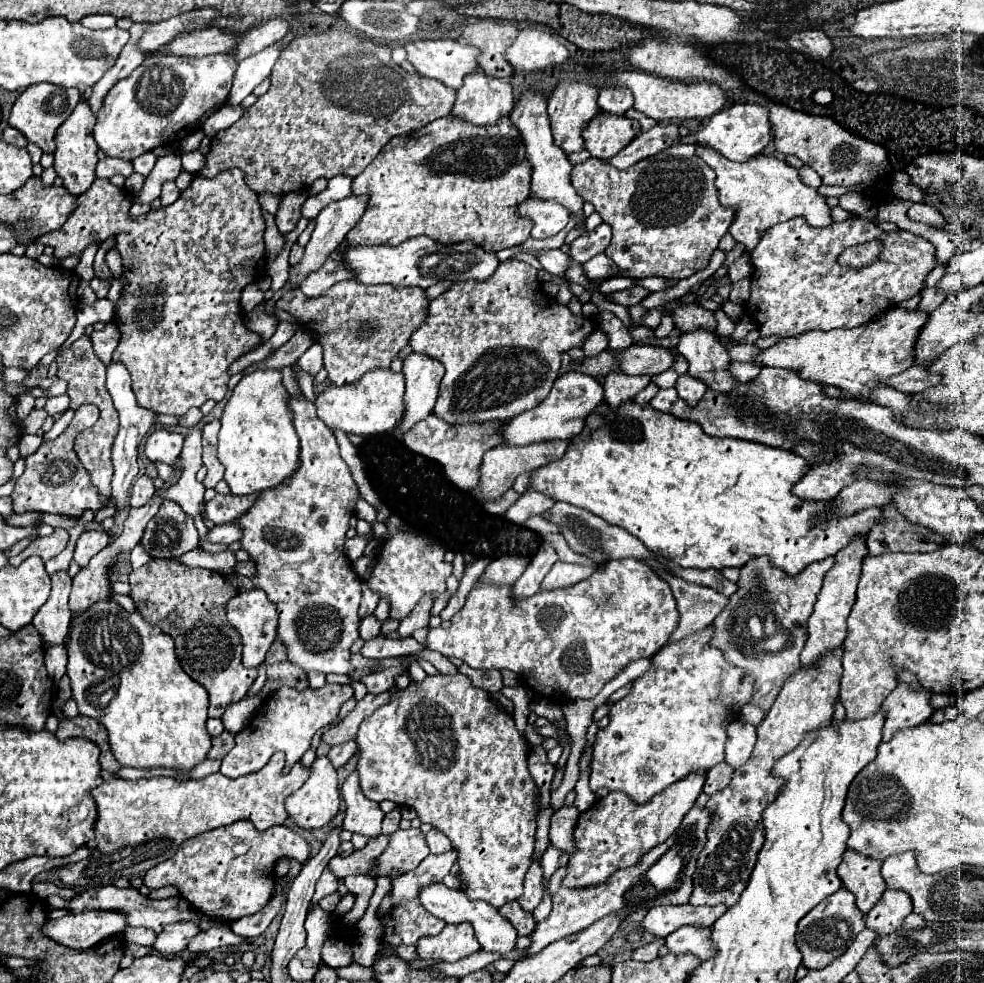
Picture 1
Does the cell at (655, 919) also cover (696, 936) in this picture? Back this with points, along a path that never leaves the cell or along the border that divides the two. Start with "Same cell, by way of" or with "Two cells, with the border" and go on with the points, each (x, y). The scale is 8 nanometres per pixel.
Two cells, with the border (665, 938), (667, 938), (667, 935), (673, 933), (673, 931), (679, 929), (679, 927), (684, 927), (685, 925), (696, 925), (703, 927), (712, 926)

